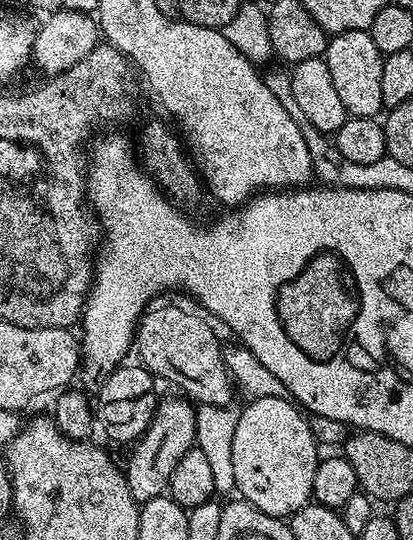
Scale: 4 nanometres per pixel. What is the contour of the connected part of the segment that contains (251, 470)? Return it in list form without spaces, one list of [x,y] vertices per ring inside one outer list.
[[[256,398],[241,406],[239,423],[232,444],[232,464],[235,471],[234,488],[241,500],[252,503],[264,515],[288,519],[300,507],[311,504],[314,492],[312,478],[320,460],[320,444],[311,429],[307,414],[293,400],[284,398]]]

